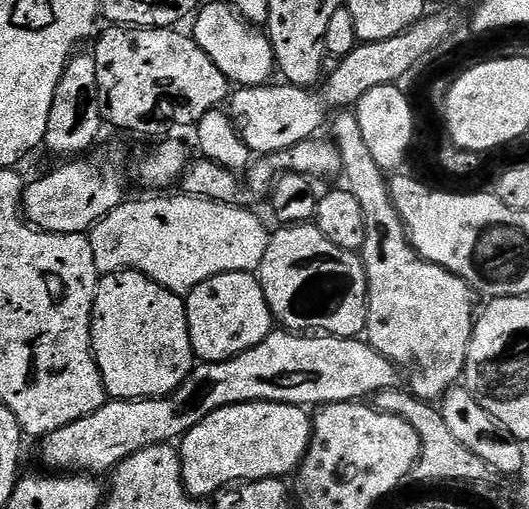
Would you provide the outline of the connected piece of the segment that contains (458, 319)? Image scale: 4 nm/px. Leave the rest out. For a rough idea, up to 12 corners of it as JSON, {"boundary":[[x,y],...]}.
{"boundary":[[356,113],[331,138],[363,207],[367,341],[436,403],[462,381],[474,291],[417,254]]}

